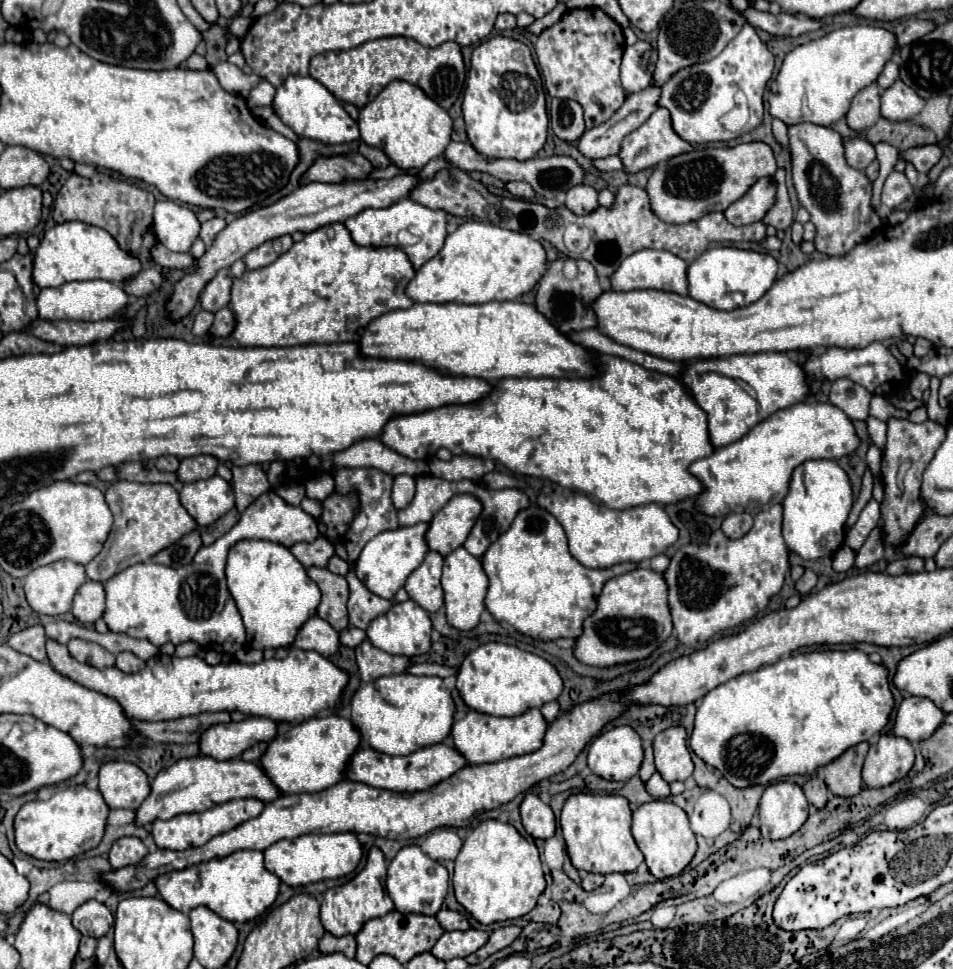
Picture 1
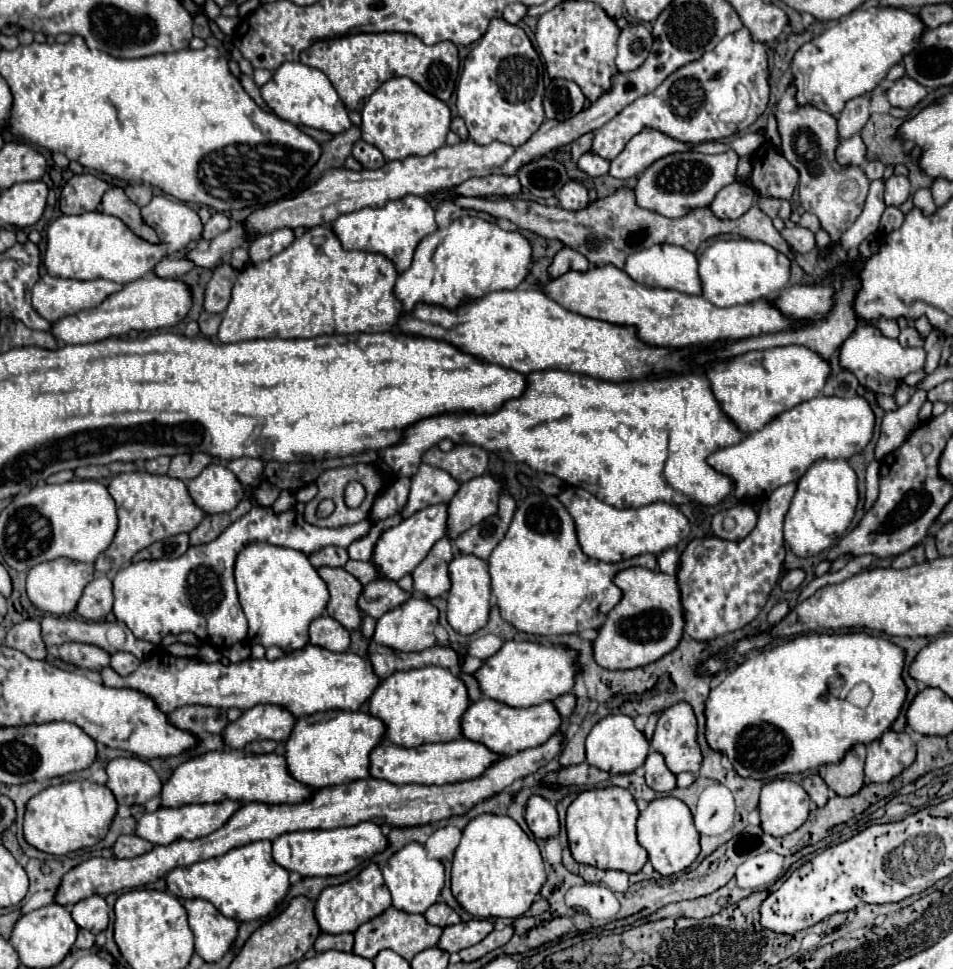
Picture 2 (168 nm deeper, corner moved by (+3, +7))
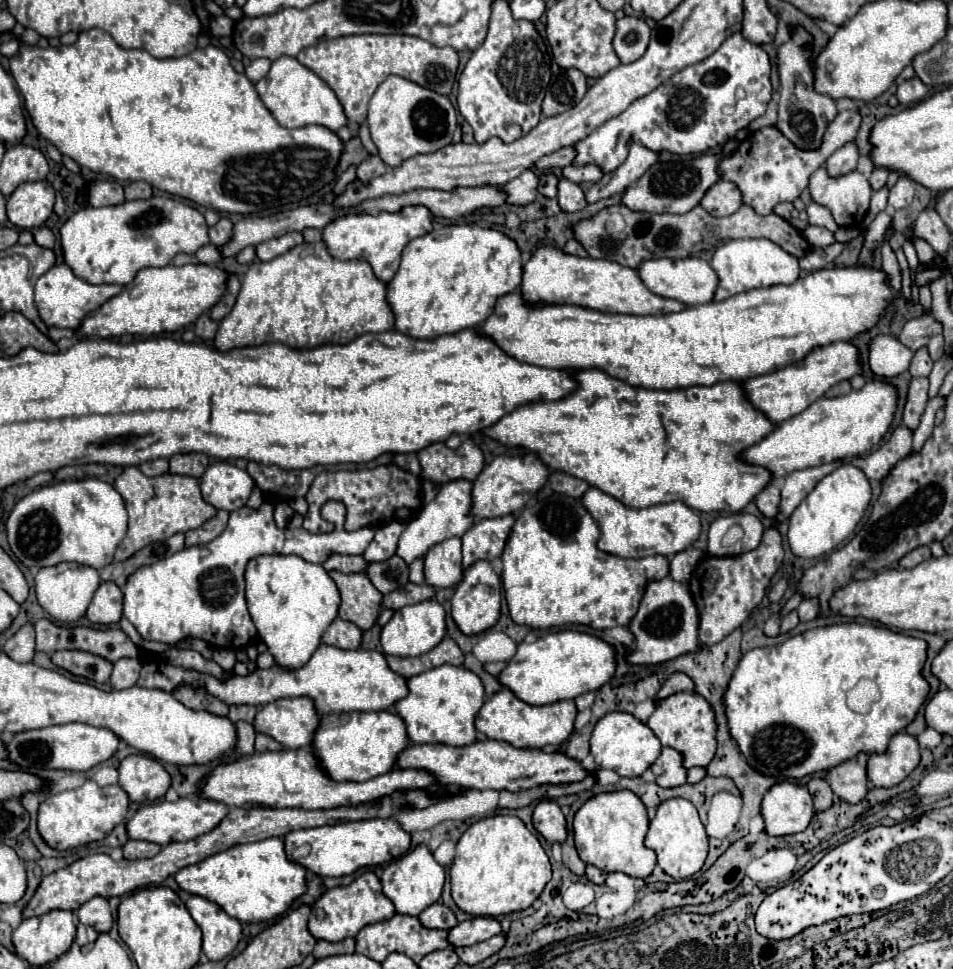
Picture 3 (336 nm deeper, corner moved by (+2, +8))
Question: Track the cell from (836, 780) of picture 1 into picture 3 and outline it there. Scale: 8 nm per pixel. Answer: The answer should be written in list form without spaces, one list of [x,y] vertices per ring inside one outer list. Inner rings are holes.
[[[858,754],[856,758],[834,766],[832,770],[828,770],[826,780],[840,800],[848,804],[862,802],[868,792],[866,754]]]

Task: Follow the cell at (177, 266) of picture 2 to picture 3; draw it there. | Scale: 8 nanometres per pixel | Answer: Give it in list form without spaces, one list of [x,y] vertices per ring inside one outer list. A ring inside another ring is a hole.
[[[208,244],[208,246],[200,248],[196,252],[196,256],[198,256],[198,262],[202,262],[202,264],[216,264],[216,262],[222,260],[222,254],[218,252],[218,248],[214,244]]]

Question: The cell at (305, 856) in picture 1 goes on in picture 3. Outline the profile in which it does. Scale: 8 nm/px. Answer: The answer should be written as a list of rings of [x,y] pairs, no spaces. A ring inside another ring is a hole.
[[[370,818],[294,830],[284,836],[284,842],[288,858],[302,864],[304,868],[320,876],[346,876],[364,866],[378,866],[398,860],[398,856],[404,856],[410,848],[410,834],[394,818]],[[304,846],[308,848],[308,854],[296,856],[296,852]]]

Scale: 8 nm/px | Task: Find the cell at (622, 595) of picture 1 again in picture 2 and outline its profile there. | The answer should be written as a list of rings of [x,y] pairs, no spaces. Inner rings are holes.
[[[629,567],[619,571],[613,583],[621,589],[623,597],[597,629],[599,635],[593,641],[593,659],[597,665],[605,669],[633,669],[653,663],[675,649],[683,635],[683,609],[677,579],[661,571]]]

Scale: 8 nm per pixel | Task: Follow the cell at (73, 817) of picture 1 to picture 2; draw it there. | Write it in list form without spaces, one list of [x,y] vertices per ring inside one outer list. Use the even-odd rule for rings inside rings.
[[[69,781],[51,785],[39,795],[31,797],[25,805],[23,835],[29,845],[51,855],[65,855],[83,847],[99,843],[117,811],[117,801],[105,785],[93,781]]]

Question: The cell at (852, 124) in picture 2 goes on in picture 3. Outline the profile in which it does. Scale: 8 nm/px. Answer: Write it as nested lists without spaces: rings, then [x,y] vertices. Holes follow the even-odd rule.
[[[858,110],[838,112],[838,116],[828,124],[822,136],[822,144],[816,150],[794,148],[794,144],[790,144],[790,140],[786,140],[786,136],[782,136],[782,132],[778,132],[776,126],[766,126],[760,132],[752,132],[744,142],[740,142],[738,150],[720,158],[720,178],[734,182],[742,192],[742,202],[752,206],[756,214],[766,216],[774,210],[776,204],[794,202],[802,194],[802,190],[808,186],[808,178],[820,166],[824,166],[828,156],[856,138],[860,120],[862,118]]]

